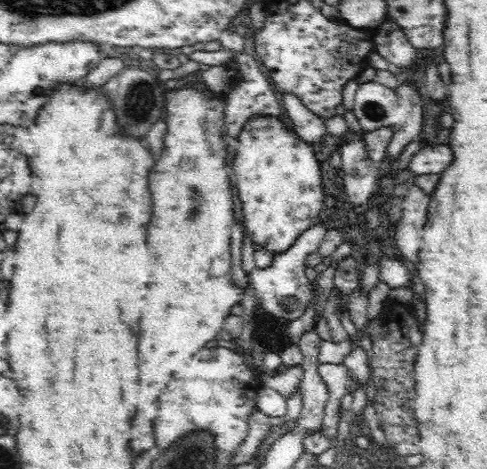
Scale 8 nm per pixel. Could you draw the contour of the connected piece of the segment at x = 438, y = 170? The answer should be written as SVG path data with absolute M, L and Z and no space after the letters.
M445 145L424 146L416 156L412 156L407 170L414 175L442 174L442 171L454 160L452 149Z

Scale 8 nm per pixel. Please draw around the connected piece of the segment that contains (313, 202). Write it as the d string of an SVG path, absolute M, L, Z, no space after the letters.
M283 116L250 119L237 140L240 148L232 160L232 174L242 202L242 224L256 246L268 252L286 252L317 221L324 206L316 153L298 138Z

